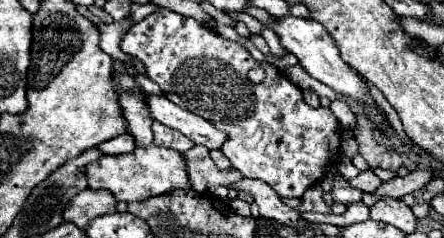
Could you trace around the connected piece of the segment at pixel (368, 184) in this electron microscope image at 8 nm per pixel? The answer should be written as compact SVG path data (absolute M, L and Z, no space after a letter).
M365 170L365 172L361 172L357 178L353 178L351 184L357 186L359 190L363 190L363 192L373 192L375 188L379 188L381 180L379 180L371 170Z

